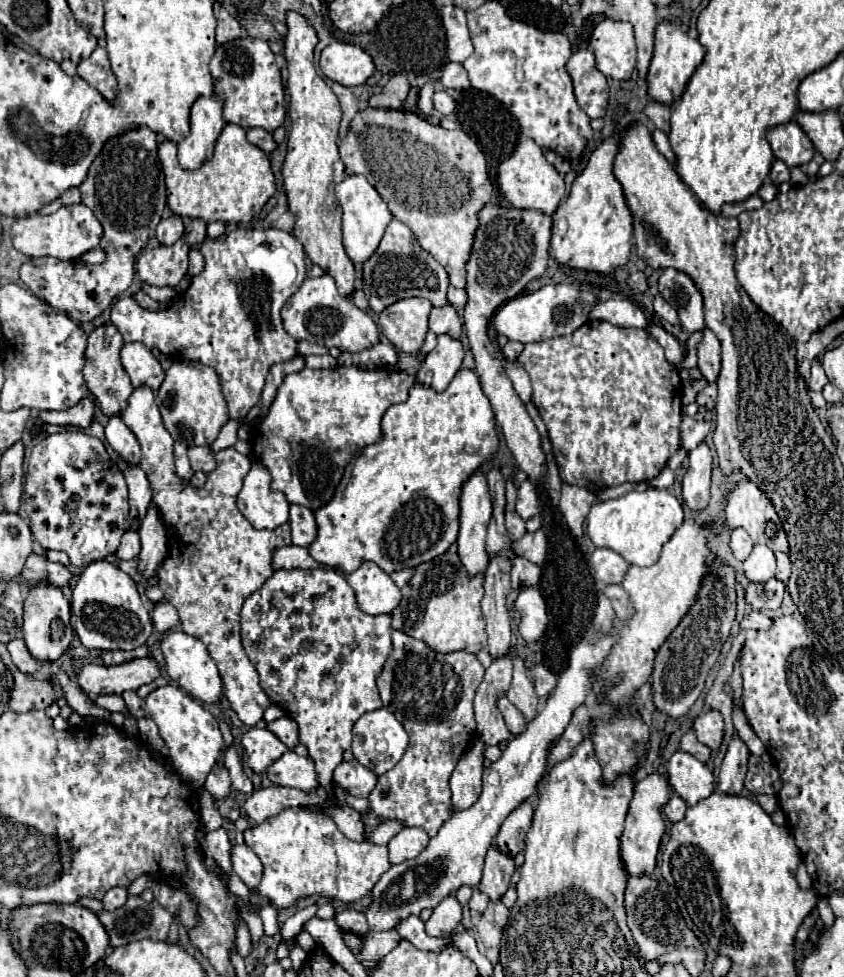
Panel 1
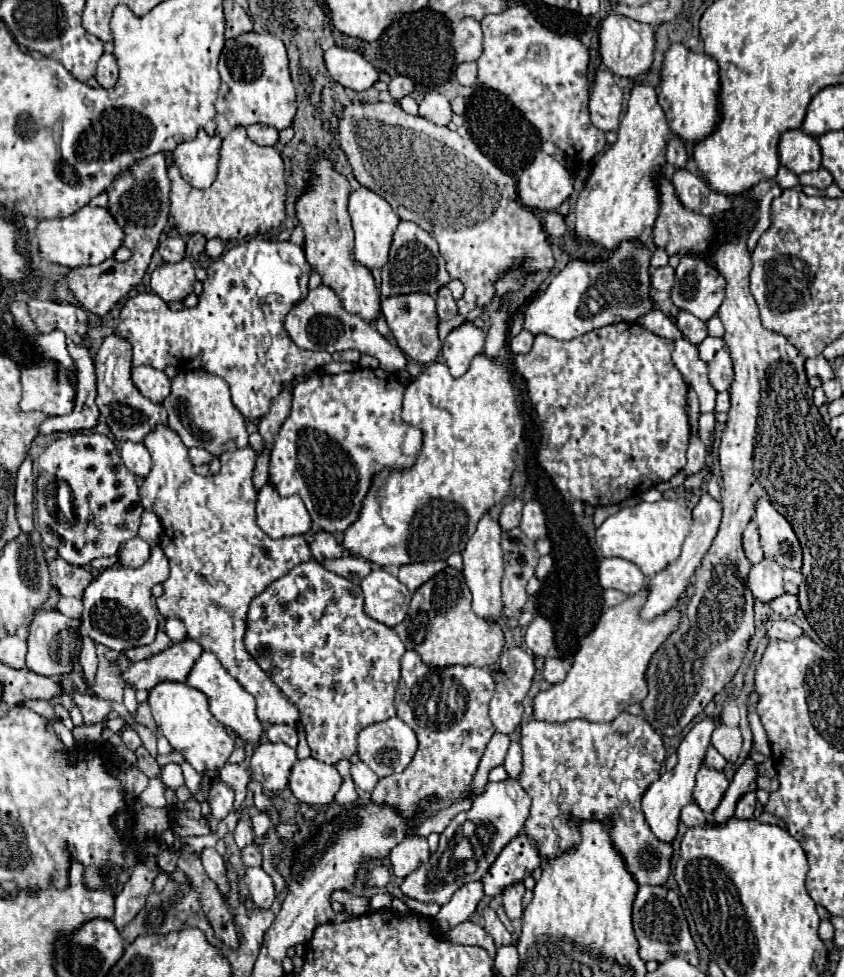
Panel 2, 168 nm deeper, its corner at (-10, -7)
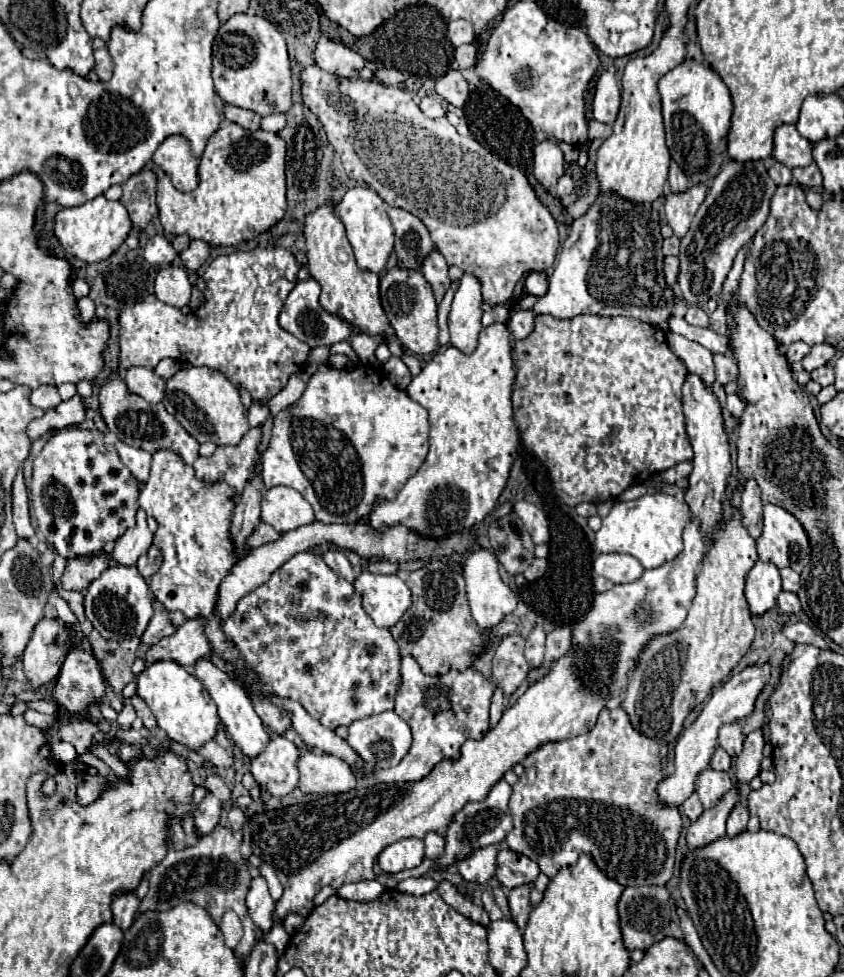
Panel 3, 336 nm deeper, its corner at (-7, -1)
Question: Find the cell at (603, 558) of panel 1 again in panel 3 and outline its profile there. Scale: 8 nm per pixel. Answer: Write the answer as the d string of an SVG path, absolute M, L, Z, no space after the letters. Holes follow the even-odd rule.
M599 554L593 562L593 570L613 584L633 582L643 574L641 562L629 554Z

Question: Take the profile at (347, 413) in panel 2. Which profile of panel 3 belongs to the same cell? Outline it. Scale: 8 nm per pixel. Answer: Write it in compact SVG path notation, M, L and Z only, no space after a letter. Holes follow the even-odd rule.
M321 364L317 368L317 372L309 378L307 388L303 392L303 396L291 404L289 408L281 410L275 416L275 426L273 426L273 436L271 442L263 454L263 470L261 470L261 478L265 482L265 488L273 488L279 484L291 486L297 492L303 494L303 498L313 506L315 510L315 520L323 522L323 524L353 524L359 522L361 518L365 518L371 512L371 502L381 496L381 498L395 498L395 494L403 488L403 482L407 482L407 478L411 478L411 474L415 474L415 470L419 470L419 466L423 464L423 458L427 456L429 444L429 422L427 422L427 410L423 406L419 406L417 402L413 402L411 398L407 398L407 394L403 390L397 390L389 378L375 366L357 366L357 368L345 368L345 370L335 370L327 364Z

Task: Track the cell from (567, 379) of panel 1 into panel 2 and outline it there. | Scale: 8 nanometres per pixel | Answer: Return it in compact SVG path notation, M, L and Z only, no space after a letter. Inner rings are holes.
M620 322L620 324L610 324L604 328L596 328L594 332L588 332L586 336L574 338L574 340L554 340L552 336L536 336L534 346L530 352L526 354L518 354L516 356L516 368L518 372L524 376L526 380L526 390L528 390L528 398L538 414L538 420L542 424L540 428L540 444L538 444L538 460L542 464L542 468L550 474L550 478L554 480L554 484L558 486L560 494L564 496L564 500L568 504L580 500L588 506L608 506L608 504L620 504L632 496L638 496L644 488L644 492L648 488L654 488L656 484L670 480L674 474L678 474L684 466L686 466L686 450L688 450L688 438L690 438L690 424L688 424L688 414L686 414L686 392L688 392L688 384L682 380L682 374L678 372L678 368L672 362L672 350L674 350L674 342L660 338L652 332L646 332L640 324L628 324L628 322Z

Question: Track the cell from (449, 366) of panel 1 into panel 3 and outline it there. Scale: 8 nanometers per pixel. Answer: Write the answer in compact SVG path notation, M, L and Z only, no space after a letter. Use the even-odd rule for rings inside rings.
M465 274L455 292L451 312L449 312L449 334L451 346L463 354L471 354L477 346L477 336L481 332L481 286L475 276Z

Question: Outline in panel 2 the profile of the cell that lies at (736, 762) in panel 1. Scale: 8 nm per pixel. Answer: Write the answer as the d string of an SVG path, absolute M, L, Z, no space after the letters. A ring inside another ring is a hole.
M748 792L738 800L734 816L738 816L740 820L750 820L754 814L754 806L756 806L756 792Z

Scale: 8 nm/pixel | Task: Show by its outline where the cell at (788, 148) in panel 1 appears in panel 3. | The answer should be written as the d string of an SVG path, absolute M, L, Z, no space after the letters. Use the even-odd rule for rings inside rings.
M783 124L775 130L775 150L773 158L787 168L797 168L797 166L809 166L813 162L811 156L813 144L803 138L793 124Z

